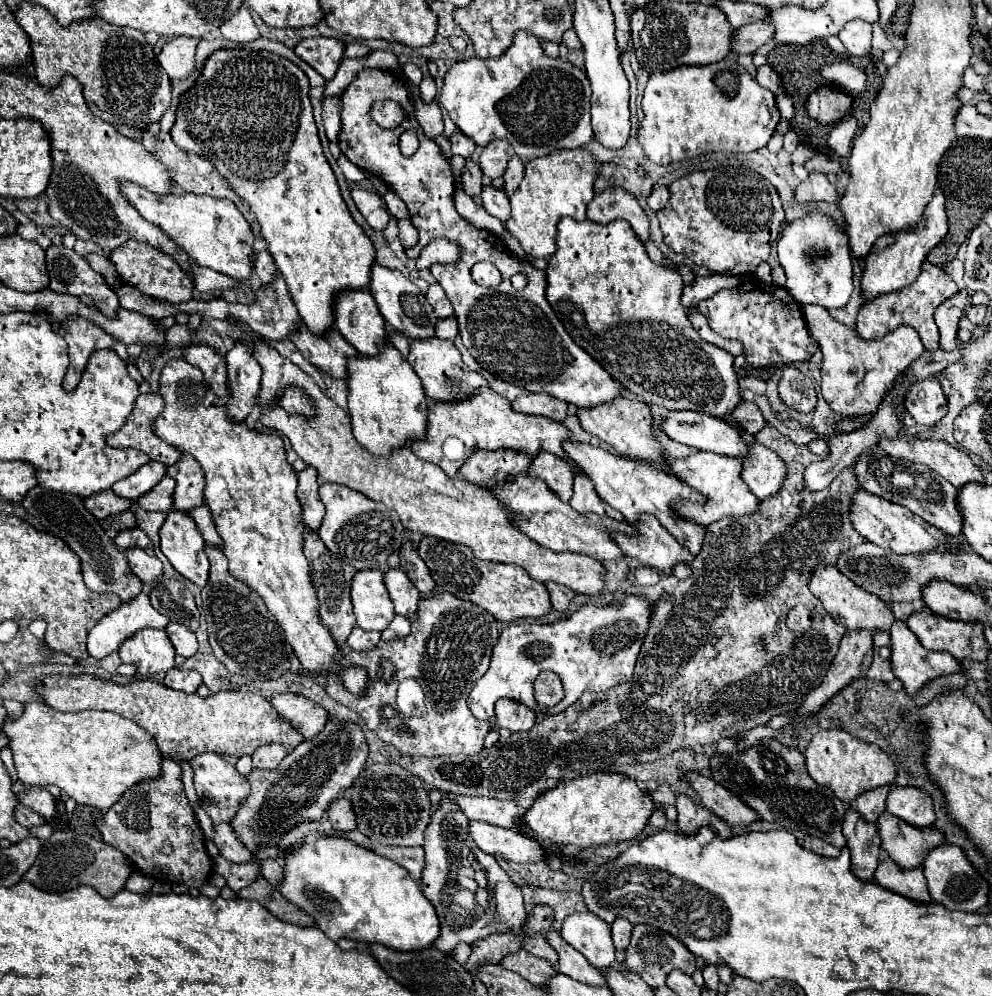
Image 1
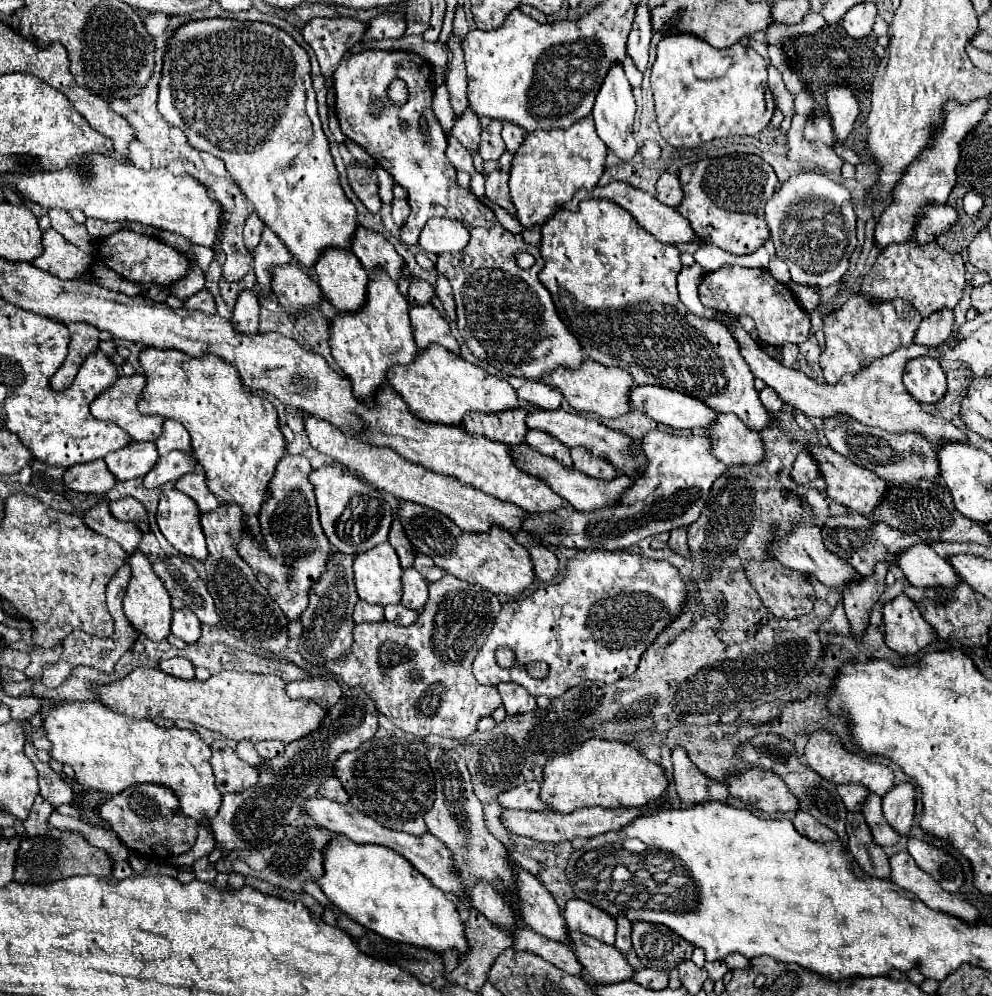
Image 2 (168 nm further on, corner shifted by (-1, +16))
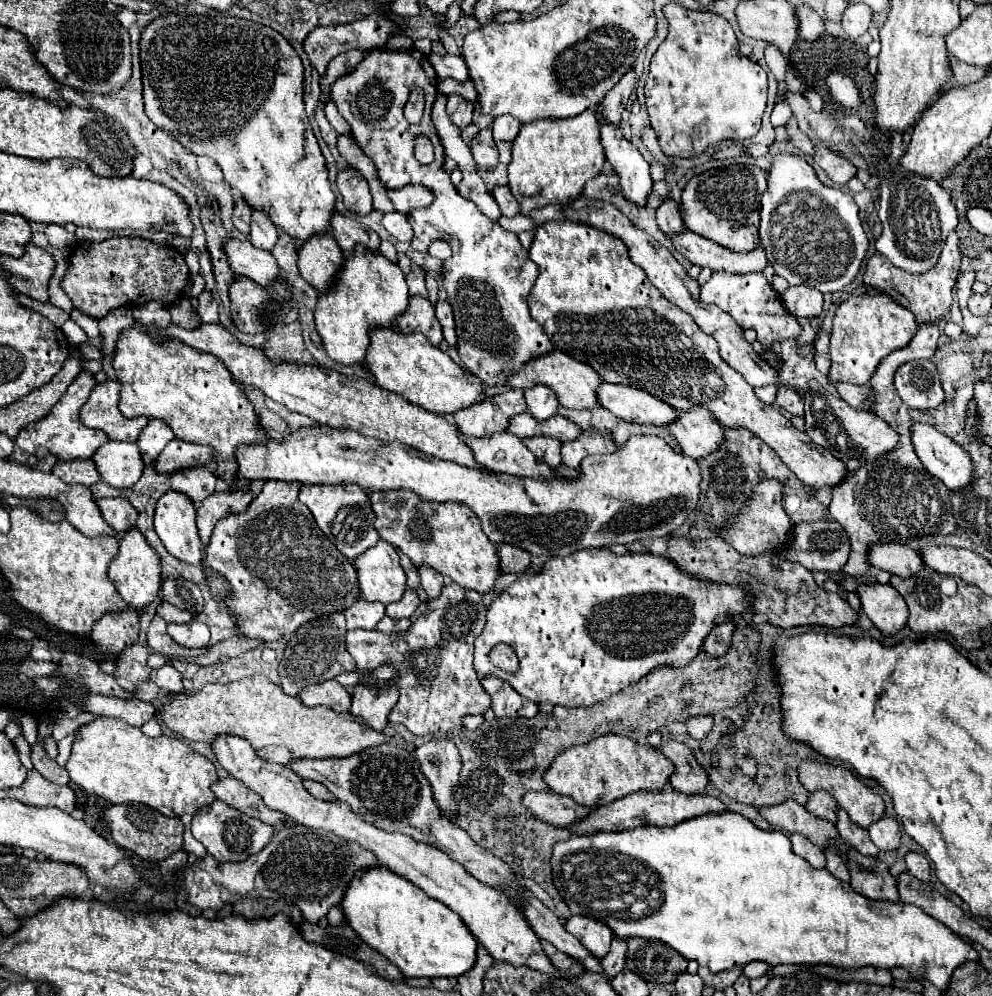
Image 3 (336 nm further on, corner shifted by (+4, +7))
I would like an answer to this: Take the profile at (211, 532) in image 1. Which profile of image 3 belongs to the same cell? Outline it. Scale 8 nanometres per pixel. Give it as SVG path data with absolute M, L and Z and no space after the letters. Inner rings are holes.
M205 465L175 471L171 475L171 489L185 493L195 503L201 503L205 497L209 497L215 491L215 483L217 483L215 473L209 471Z

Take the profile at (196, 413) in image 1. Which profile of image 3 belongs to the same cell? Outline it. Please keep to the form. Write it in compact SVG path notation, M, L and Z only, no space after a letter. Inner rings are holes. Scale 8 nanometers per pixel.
M129 327L119 331L117 345L115 345L115 357L113 357L113 369L117 373L117 381L121 385L119 393L119 411L125 417L139 417L145 415L147 419L163 419L173 433L183 441L193 441L197 445L207 445L215 451L217 469L215 475L227 483L229 489L249 489L247 485L237 485L237 463L235 463L235 451L239 445L253 445L253 443L265 443L267 435L263 427L257 421L255 409L247 395L235 385L231 373L217 361L217 357L201 353L193 347L187 347L185 343L173 339L159 343L149 333L137 327Z

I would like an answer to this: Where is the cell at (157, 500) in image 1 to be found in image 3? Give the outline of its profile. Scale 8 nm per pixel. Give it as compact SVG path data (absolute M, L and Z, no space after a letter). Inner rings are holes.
M175 437L169 441L165 451L157 457L155 467L161 475L175 473L177 469L187 469L195 465L213 465L213 451L209 451L203 445L193 445L189 441L181 441Z

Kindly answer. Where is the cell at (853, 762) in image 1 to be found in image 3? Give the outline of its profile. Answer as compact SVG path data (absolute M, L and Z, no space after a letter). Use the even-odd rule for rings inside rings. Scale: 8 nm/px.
M803 761L801 767L799 767L799 781L801 785L807 789L807 791L817 791L817 789L825 789L827 793L831 793L837 801L837 805L841 809L847 811L849 819L855 823L855 825L861 825L861 827L869 827L871 823L879 821L881 815L885 813L885 803L879 795L875 795L869 787L865 787L849 769L845 767L835 767L835 765L829 765L829 763L813 763L813 761Z

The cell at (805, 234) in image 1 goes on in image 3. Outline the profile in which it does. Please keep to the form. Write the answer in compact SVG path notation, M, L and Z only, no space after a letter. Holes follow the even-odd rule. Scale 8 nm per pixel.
M787 151L773 157L767 183L769 187L761 197L763 209L761 209L759 233L763 249L767 253L767 261L775 269L775 273L785 277L789 285L809 285L819 289L821 293L841 291L843 287L853 283L869 249L869 239L857 215L857 203L853 201L853 195L823 185L817 179L815 169L805 161L803 155Z

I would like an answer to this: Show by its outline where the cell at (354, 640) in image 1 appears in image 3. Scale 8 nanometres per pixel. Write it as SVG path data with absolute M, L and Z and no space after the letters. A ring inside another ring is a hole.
M357 601L353 607L345 611L347 629L375 629L375 625L385 615L385 605L371 601Z

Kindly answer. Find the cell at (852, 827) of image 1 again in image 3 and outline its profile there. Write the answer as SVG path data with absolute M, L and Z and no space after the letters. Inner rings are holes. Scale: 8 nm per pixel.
M849 847L849 873L851 873L851 887L861 893L863 897L869 897L873 901L899 901L897 891L897 879L891 877L885 863L881 863L875 857L863 857L861 853L855 853L853 847Z

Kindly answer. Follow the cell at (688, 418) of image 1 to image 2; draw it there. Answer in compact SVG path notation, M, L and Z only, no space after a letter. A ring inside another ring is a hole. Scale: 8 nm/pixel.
M636 386L630 394L630 402L638 412L672 428L706 430L708 424L714 422L714 416L718 416L718 412L702 400L660 386Z

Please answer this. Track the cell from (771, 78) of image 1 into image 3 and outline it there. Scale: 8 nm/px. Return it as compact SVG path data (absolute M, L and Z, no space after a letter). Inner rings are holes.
M787 123L787 129L789 129L789 141L793 143L793 147L797 147L801 153L805 153L805 155L813 155L815 153L815 145L813 145L813 141L809 141L801 131L797 131L795 133L795 127L793 125L789 125Z

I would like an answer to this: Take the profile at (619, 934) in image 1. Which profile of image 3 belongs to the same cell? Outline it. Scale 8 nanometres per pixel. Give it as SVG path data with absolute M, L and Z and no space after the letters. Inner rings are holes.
M615 937L613 943L611 943L611 951L601 959L601 967L603 967L603 973L607 977L615 977L617 973L623 971L623 967L625 967L625 953L627 953L625 941Z

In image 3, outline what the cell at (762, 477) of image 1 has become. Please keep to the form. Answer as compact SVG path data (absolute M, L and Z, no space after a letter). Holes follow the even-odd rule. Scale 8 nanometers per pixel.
M703 407L679 411L677 421L667 425L669 433L679 443L681 451L689 457L705 457L723 441L723 427L717 423L713 413Z

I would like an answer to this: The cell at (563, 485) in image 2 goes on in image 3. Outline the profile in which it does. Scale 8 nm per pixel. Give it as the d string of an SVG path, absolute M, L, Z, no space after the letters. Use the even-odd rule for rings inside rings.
M457 431L459 437L473 449L473 457L479 465L485 469L493 469L499 473L511 473L511 475L521 475L521 477L553 477L553 469L549 465L543 465L543 461L537 461L537 457L523 445L523 441L511 433L493 433L493 437L465 437L461 431Z

